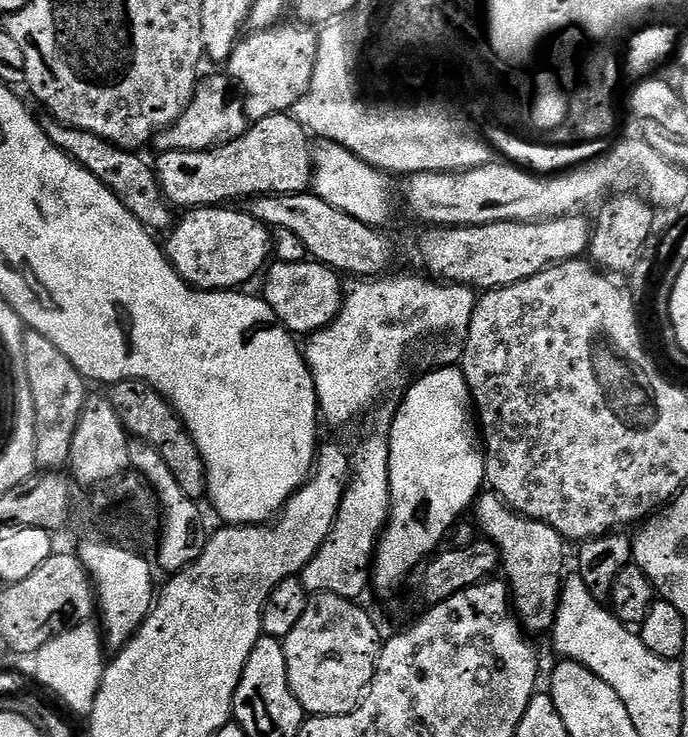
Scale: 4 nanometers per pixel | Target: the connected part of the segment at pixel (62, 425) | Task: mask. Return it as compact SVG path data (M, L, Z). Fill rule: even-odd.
M25 331L26 370L30 378L30 394L34 394L35 426L32 429L37 469L57 471L68 464L70 448L73 446L74 430L88 401L87 381L80 375L70 358L42 334ZM60 413L64 416L60 416Z

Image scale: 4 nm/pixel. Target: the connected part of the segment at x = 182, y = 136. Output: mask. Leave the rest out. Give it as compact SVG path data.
M227 74L205 75L196 86L190 106L165 132L156 135L154 148L161 152L197 152L217 148L219 144L234 142L249 126L244 93L235 80Z

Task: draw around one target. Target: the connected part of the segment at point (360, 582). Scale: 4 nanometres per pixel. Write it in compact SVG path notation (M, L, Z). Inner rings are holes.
M387 431L372 432L350 456L350 479L344 492L342 506L334 518L334 526L322 542L318 554L310 558L299 578L309 594L334 594L356 602L370 588L372 561L376 559L376 545L392 514L390 492L390 450Z

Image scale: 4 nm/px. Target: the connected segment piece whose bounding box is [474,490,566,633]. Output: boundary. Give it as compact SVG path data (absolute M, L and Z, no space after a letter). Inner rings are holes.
M492 490L485 491L477 499L475 512L479 527L492 532L488 533L490 539L500 550L502 572L505 572L503 575L521 625L529 633L547 633L556 622L556 608L560 604L566 540L542 521L512 511Z

